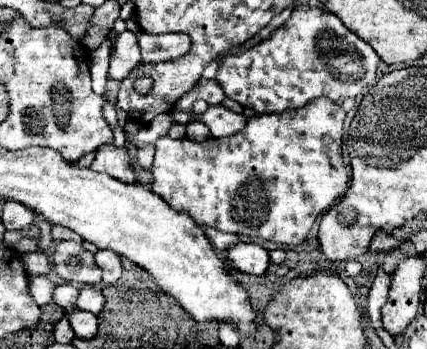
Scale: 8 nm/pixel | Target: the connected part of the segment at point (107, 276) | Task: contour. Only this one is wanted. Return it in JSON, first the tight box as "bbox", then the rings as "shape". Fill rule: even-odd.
{"bbox":[94,251,122,285],"shape":[[[96,251],[94,253],[96,265],[102,269],[102,281],[106,285],[112,285],[122,275],[122,261],[114,251]]]}

